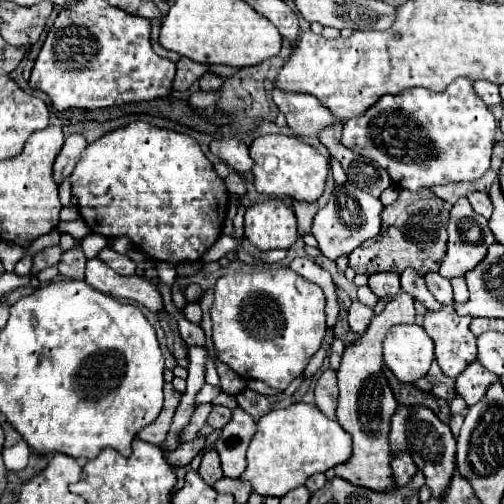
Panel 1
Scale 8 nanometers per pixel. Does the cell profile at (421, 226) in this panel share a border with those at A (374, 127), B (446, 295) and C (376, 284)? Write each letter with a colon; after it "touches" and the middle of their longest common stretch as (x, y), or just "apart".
A: touches (415, 191)
B: touches (431, 271)
C: touches (384, 271)

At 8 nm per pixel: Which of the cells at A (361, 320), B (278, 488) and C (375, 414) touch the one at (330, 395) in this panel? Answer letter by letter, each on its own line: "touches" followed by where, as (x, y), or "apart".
A: apart
B: touches (323, 413)
C: touches (337, 394)

